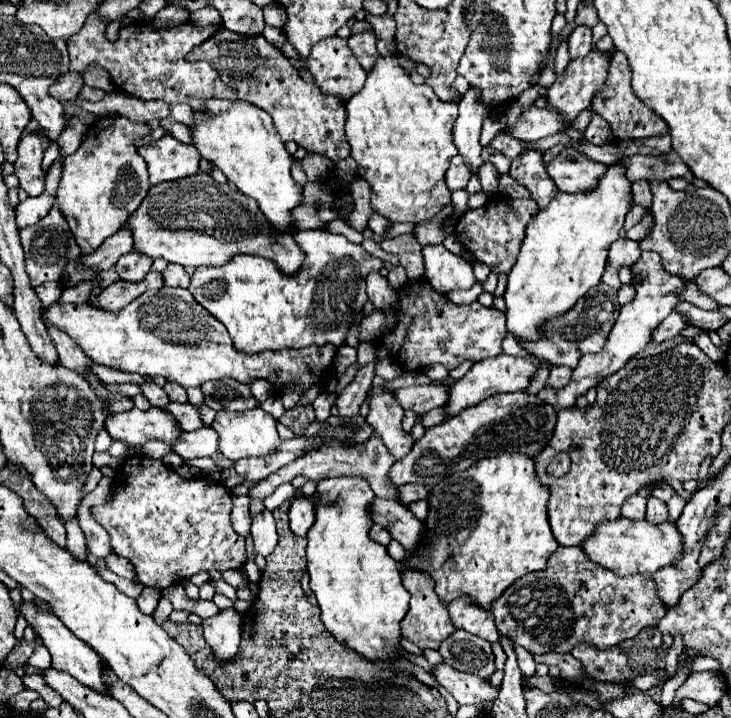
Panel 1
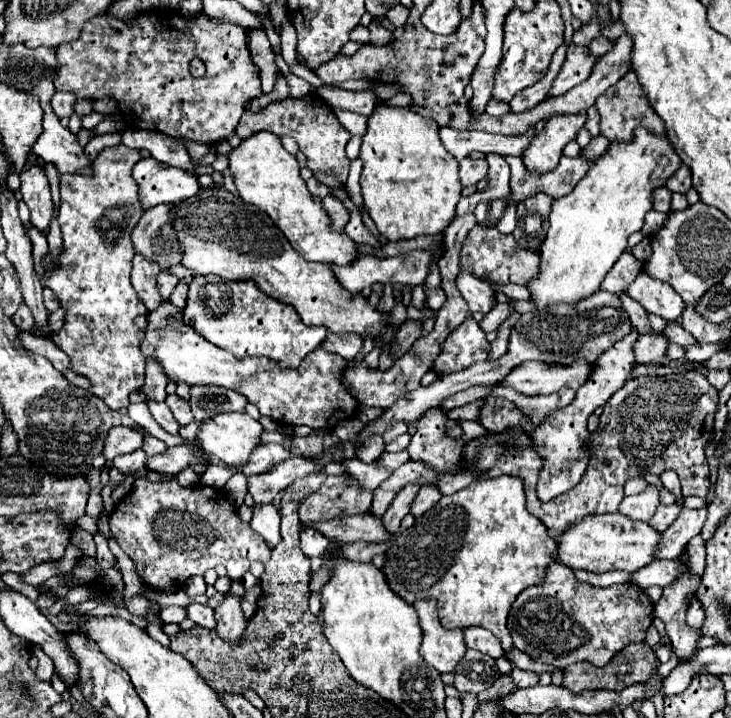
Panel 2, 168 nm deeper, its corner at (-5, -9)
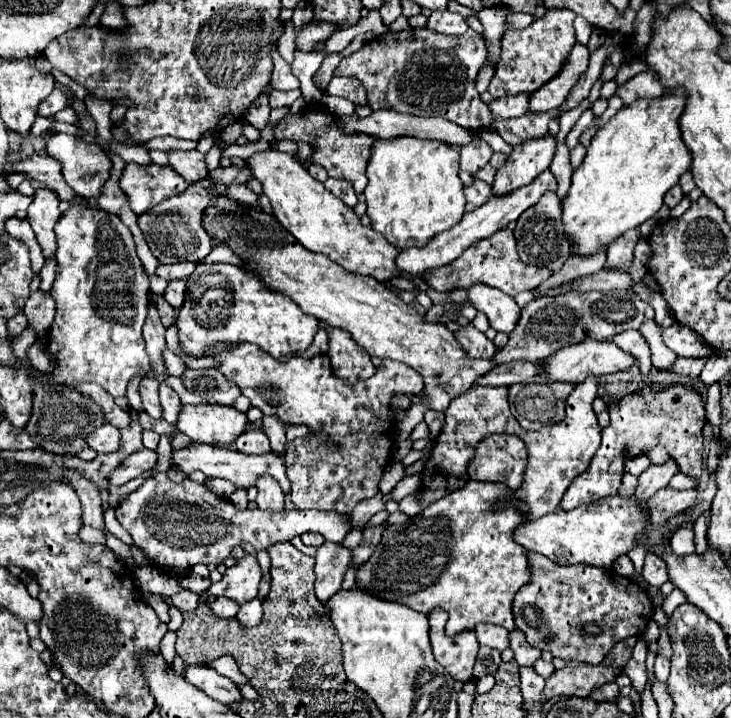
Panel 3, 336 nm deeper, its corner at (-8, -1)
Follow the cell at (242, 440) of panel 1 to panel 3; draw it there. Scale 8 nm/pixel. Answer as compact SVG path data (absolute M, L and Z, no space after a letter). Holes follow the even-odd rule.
M202 404L202 406L184 406L176 428L184 432L192 442L228 446L236 442L238 436L246 430L248 416L232 406Z

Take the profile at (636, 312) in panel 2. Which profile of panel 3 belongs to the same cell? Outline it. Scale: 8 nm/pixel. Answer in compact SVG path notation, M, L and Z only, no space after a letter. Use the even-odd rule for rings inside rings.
M678 322L672 324L672 330L662 330L662 340L664 344L674 350L678 356L684 358L700 358L700 356L710 356L714 350L700 338L694 330L680 326Z

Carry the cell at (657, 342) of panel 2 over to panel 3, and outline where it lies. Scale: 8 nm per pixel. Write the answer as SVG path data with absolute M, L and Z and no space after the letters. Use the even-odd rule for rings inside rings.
M626 330L622 334L618 334L614 338L614 344L628 352L630 356L634 356L638 360L638 366L642 370L642 374L648 374L652 368L652 354L650 354L650 346L646 342L646 338L638 332L638 330Z

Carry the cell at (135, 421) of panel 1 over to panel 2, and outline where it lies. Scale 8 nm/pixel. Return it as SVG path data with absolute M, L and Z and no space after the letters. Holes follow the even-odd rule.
M115 426L105 436L103 456L107 460L113 460L117 456L131 454L133 450L143 446L143 436L145 436L145 430L131 430L127 426Z

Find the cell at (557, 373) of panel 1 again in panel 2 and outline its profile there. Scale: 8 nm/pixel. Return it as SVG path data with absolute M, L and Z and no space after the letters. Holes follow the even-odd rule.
M493 386L491 394L511 400L521 410L521 414L531 420L533 426L539 426L551 412L555 412L559 408L565 408L575 398L575 390L571 390L571 388L561 388L559 392L547 394L547 396L529 398L525 394L517 394L517 390L513 390L513 388Z

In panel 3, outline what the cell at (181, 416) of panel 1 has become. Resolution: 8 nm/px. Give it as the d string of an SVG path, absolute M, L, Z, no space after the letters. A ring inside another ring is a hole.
M144 376L140 382L140 396L144 410L152 418L162 418L162 406L160 406L160 394L158 394L158 380L152 376Z

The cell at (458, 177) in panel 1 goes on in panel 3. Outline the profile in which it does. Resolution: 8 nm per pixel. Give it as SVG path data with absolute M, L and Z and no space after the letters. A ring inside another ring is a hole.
M476 138L476 142L470 142L468 146L460 148L460 168L470 174L476 174L490 162L490 156L492 148L482 138Z

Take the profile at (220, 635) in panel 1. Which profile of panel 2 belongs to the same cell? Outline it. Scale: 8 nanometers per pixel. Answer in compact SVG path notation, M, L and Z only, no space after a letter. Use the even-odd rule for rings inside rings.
M229 594L215 608L217 632L221 634L221 638L225 638L225 640L229 640L233 644L241 642L243 630L247 626L247 620L245 620L245 616L241 612L241 602L243 602L241 596Z

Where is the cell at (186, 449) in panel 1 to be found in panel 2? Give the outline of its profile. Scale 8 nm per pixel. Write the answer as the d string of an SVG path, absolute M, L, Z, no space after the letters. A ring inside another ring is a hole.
M191 440L191 442L185 442L183 446L175 446L175 448L167 448L163 454L159 456L151 456L147 458L145 466L147 470L153 470L153 472L163 472L163 474L173 474L177 476L183 468L189 466L189 462L193 460L195 454L201 454L205 456L203 450L197 448L197 444Z

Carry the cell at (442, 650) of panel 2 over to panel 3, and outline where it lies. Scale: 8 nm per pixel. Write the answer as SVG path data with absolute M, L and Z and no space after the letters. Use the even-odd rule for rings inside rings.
M440 608L430 610L428 620L430 620L430 644L434 658L450 672L454 680L468 682L472 678L472 666L478 650L474 632L464 630L456 636L446 636L444 634L446 618Z

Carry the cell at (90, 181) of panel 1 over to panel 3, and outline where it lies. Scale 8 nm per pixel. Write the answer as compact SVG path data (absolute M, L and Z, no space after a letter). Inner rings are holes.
M80 198L82 204L72 202L70 208L62 214L62 218L56 224L56 238L58 238L58 250L56 250L56 260L58 260L58 274L52 286L52 296L56 298L56 316L54 322L50 326L50 342L48 342L48 352L56 358L56 368L52 372L52 378L60 384L72 384L72 382L94 382L100 384L108 394L120 398L126 394L126 386L134 376L146 376L150 370L150 362L148 362L148 354L144 350L144 338L142 338L142 326L146 322L146 314L148 314L148 276L144 274L144 268L140 266L140 260L136 256L136 248L134 248L134 236L128 230L128 226L122 222L122 218L118 214L94 208L90 204L84 204L86 200Z

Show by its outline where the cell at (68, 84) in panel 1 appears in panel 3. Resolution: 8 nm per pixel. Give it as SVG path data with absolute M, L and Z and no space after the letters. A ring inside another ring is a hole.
M54 88L54 90L50 92L50 96L42 102L42 106L40 106L40 116L54 116L54 114L60 112L62 108L66 108L66 96L64 96L62 90Z

